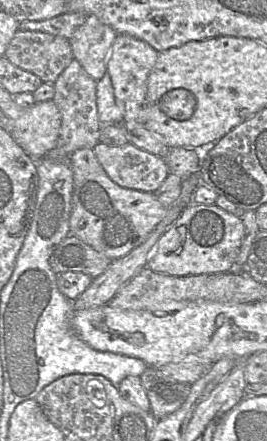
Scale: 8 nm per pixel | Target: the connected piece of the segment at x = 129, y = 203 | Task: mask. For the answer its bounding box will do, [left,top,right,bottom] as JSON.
[69,148,167,260]

